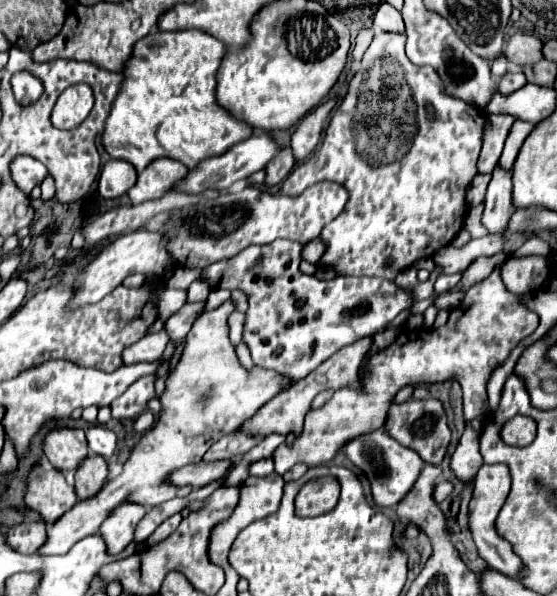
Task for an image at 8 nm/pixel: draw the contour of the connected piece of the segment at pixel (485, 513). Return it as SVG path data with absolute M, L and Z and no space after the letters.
M485 464L481 466L481 470L477 472L477 480L475 480L475 492L471 498L471 522L473 522L473 540L479 548L479 556L497 572L507 574L511 578L517 578L517 570L521 570L521 558L517 558L517 554L513 554L513 548L509 546L509 542L505 542L503 538L499 538L497 530L495 530L495 518L509 494L511 488L511 476L509 476L509 468L505 464Z

